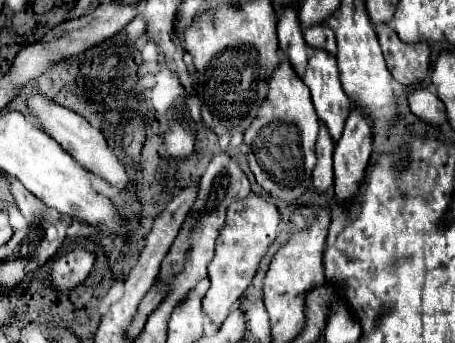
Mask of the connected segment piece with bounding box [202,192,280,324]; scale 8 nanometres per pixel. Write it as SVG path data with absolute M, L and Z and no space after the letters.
M254 192L242 200L240 198L232 200L232 204L228 206L226 226L216 242L216 256L208 264L208 276L212 284L202 300L204 312L216 324L222 324L228 318L230 306L244 294L244 290L252 282L262 256L266 254L268 246L274 242L278 234L278 226L280 226L280 212L276 204Z

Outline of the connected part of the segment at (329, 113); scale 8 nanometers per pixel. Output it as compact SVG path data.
M314 48L312 56L308 58L308 66L302 80L312 92L312 102L316 106L318 118L328 126L336 142L352 108L350 98L344 92L338 76L336 56L328 54L326 50Z

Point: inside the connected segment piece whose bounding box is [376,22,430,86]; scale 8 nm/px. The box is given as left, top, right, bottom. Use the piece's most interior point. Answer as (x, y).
(408, 63)

